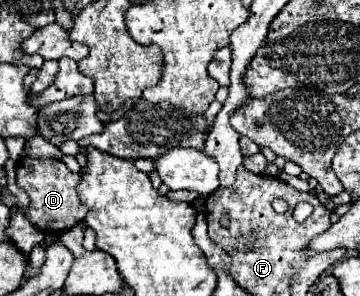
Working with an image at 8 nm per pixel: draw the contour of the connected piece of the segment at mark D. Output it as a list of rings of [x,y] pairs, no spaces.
[[[23,157],[17,165],[17,185],[29,195],[29,207],[25,215],[43,233],[63,233],[65,229],[71,229],[85,219],[87,209],[77,197],[77,183],[79,173],[73,173],[59,159]]]

